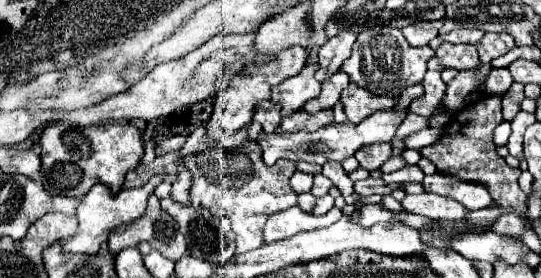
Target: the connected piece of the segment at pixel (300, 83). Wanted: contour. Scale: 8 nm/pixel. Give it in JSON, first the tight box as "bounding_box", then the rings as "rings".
{"bounding_box":[271,65,321,117],"rings":[[[305,65],[299,75],[289,77],[281,81],[279,85],[273,85],[271,89],[271,101],[281,103],[283,107],[283,117],[293,115],[295,111],[301,109],[301,105],[321,93],[321,83],[313,77],[315,67]]]}

